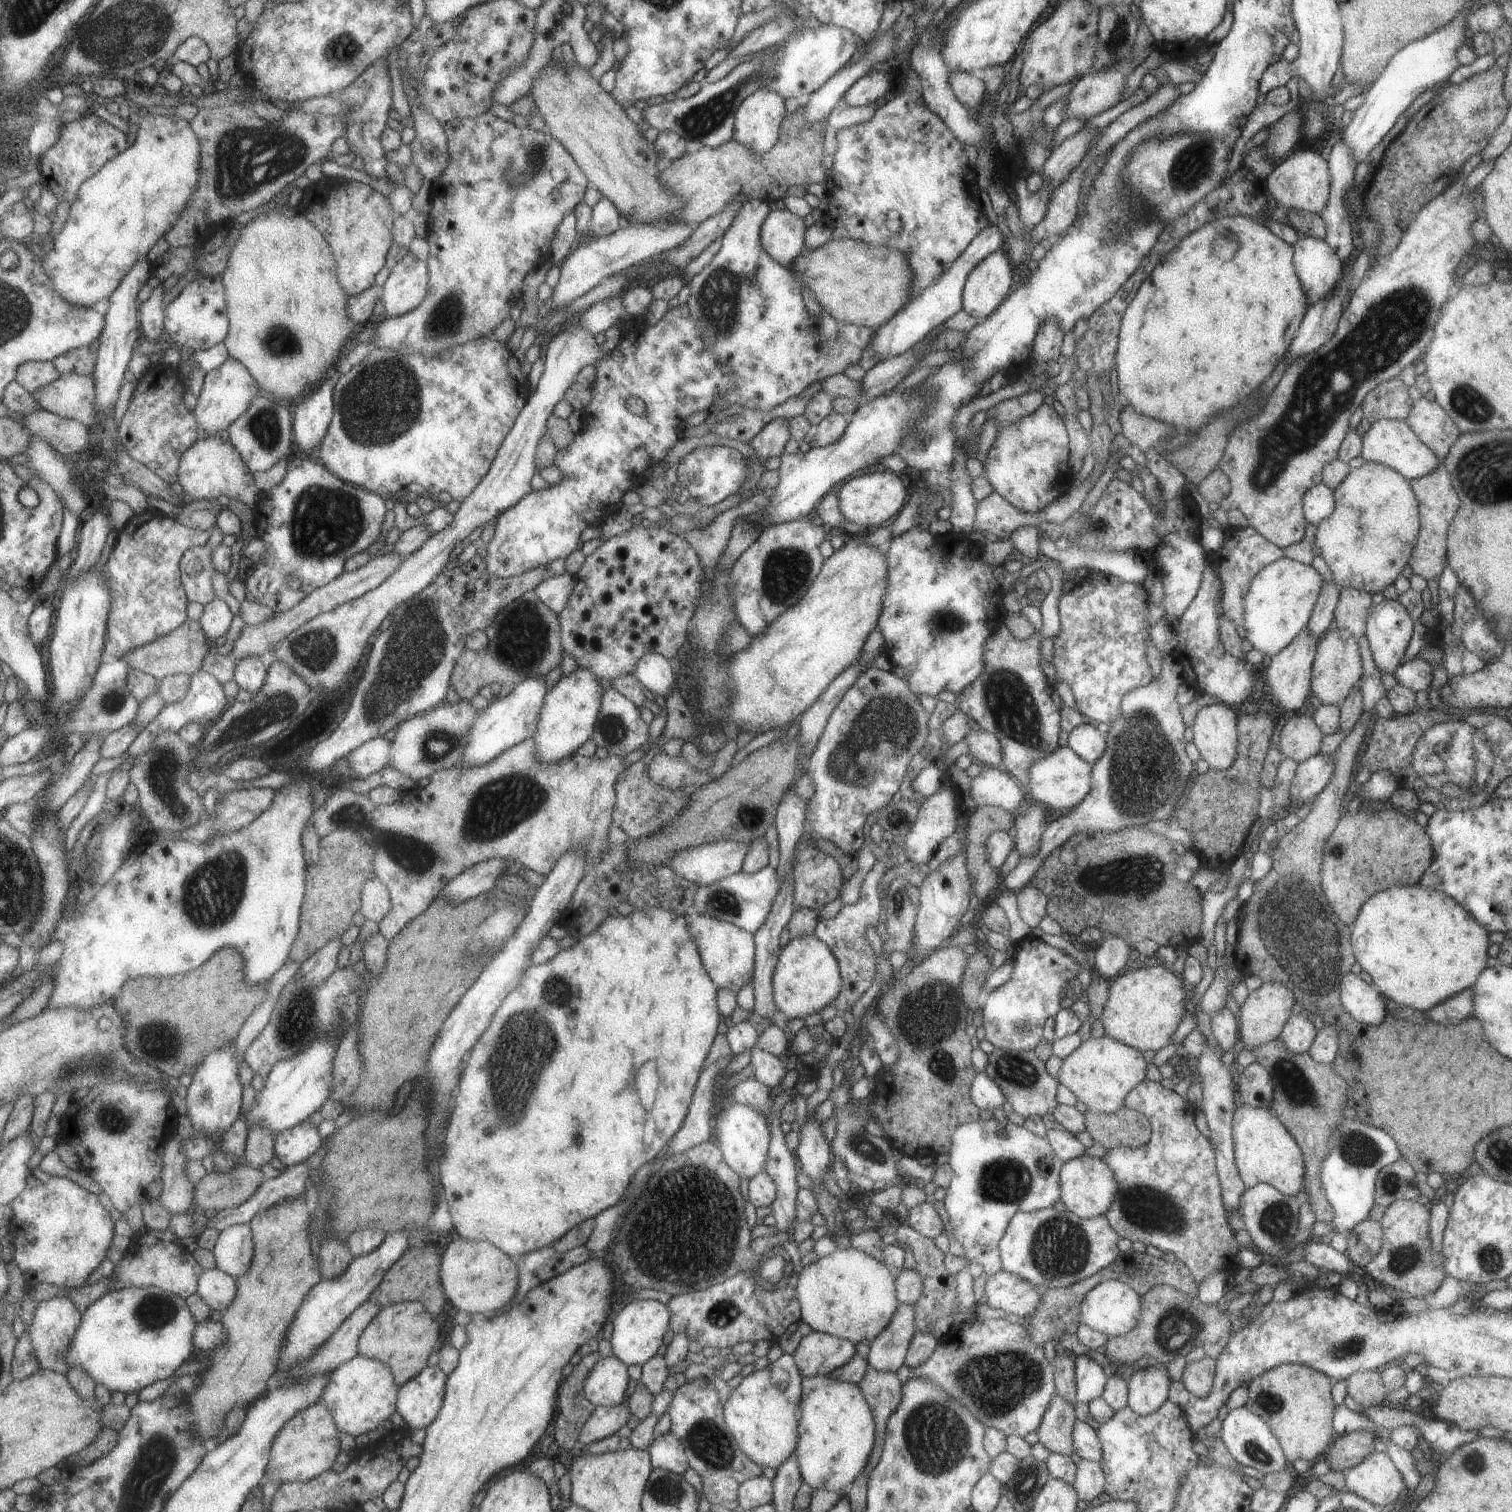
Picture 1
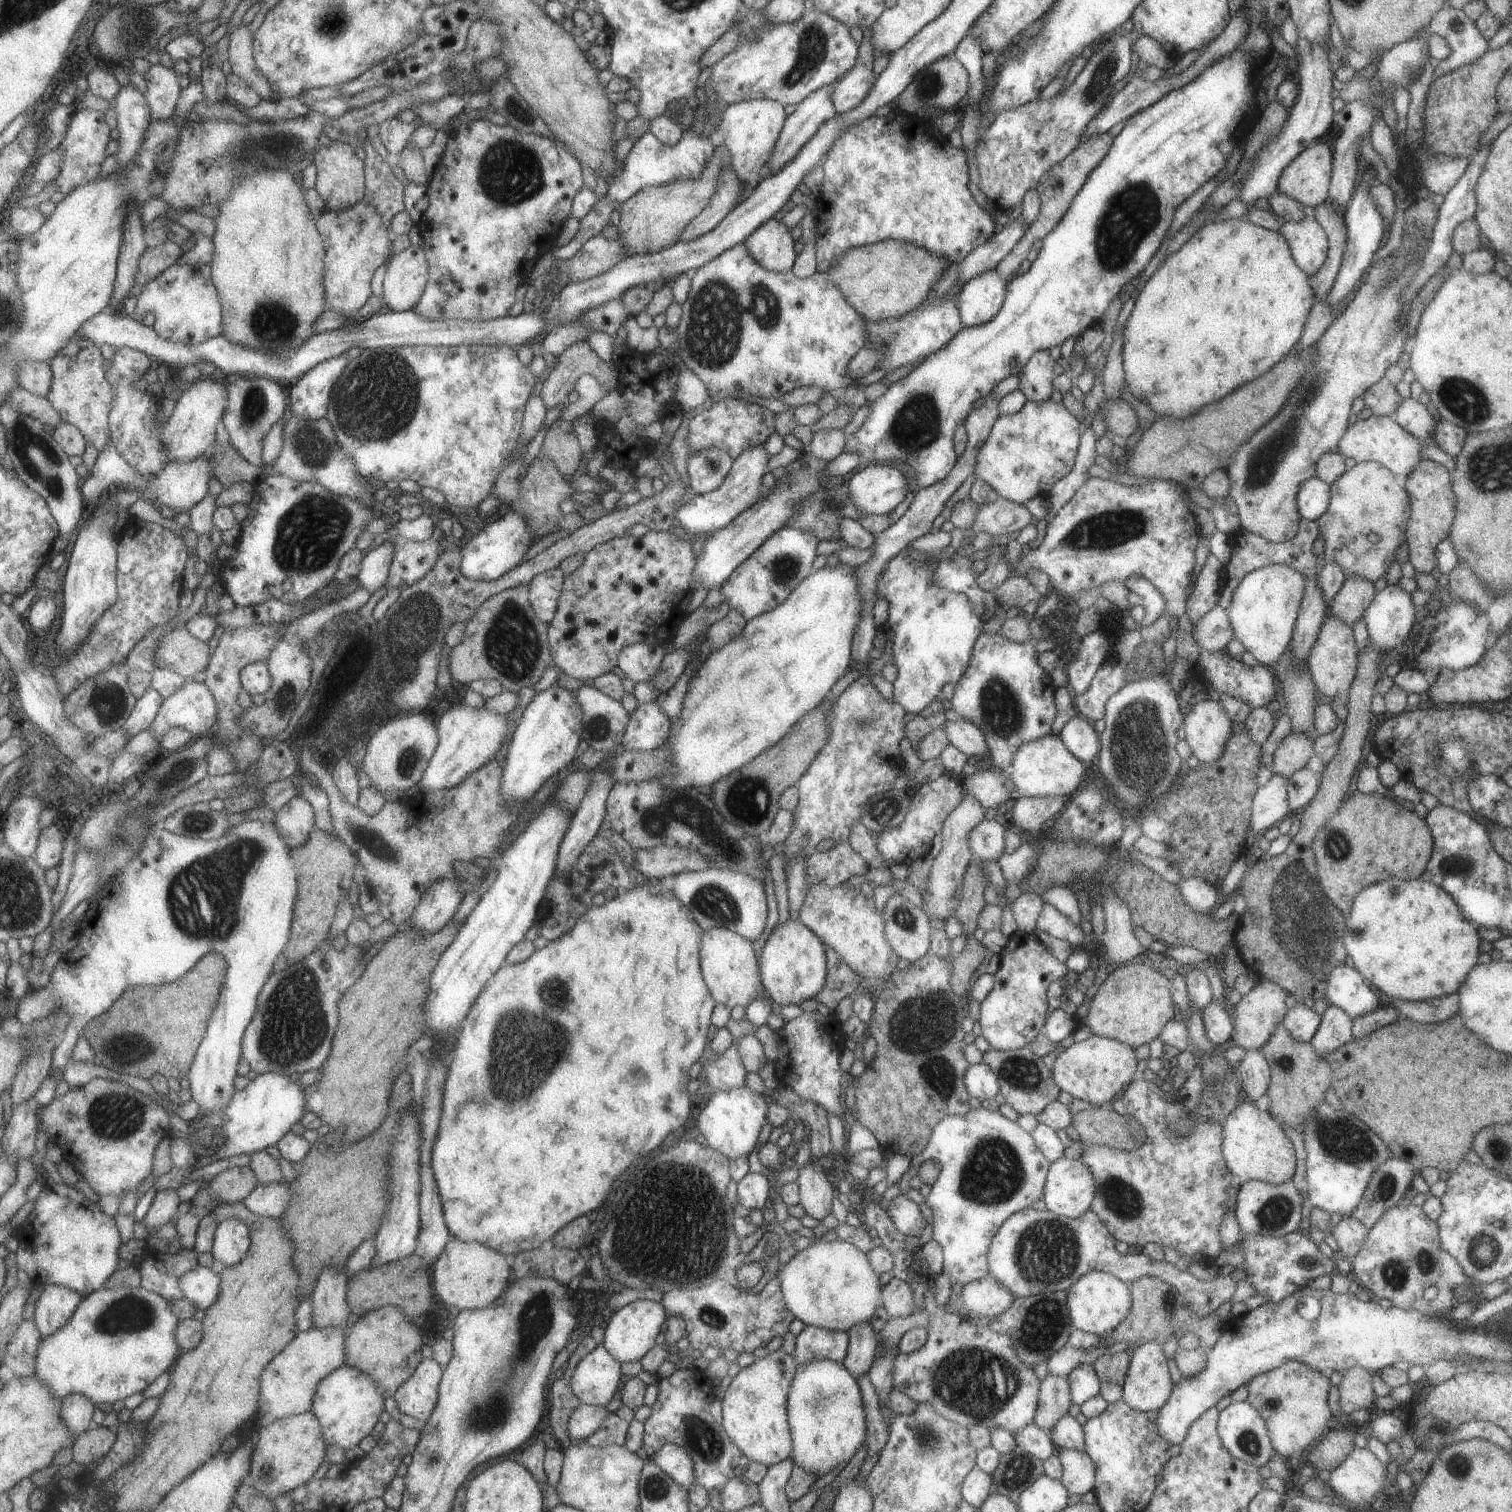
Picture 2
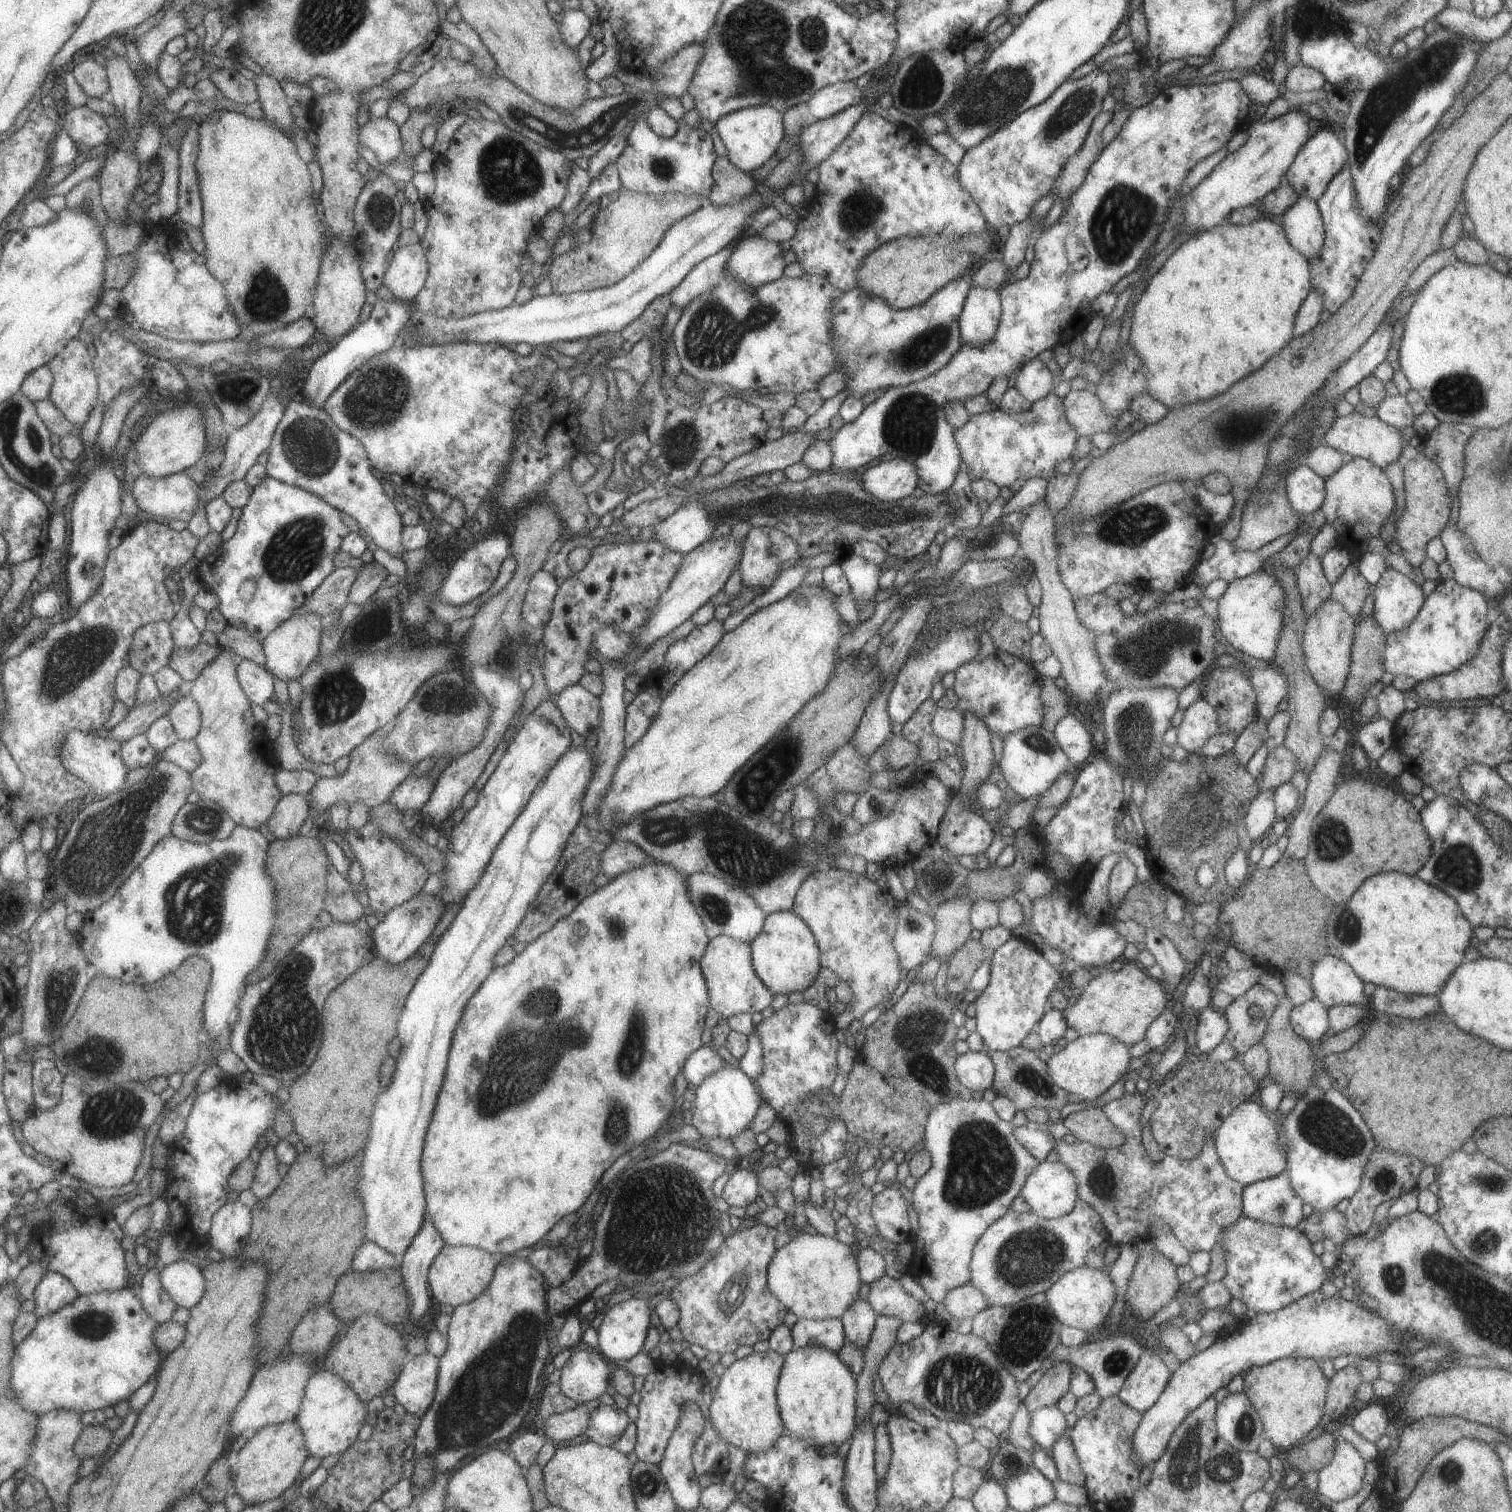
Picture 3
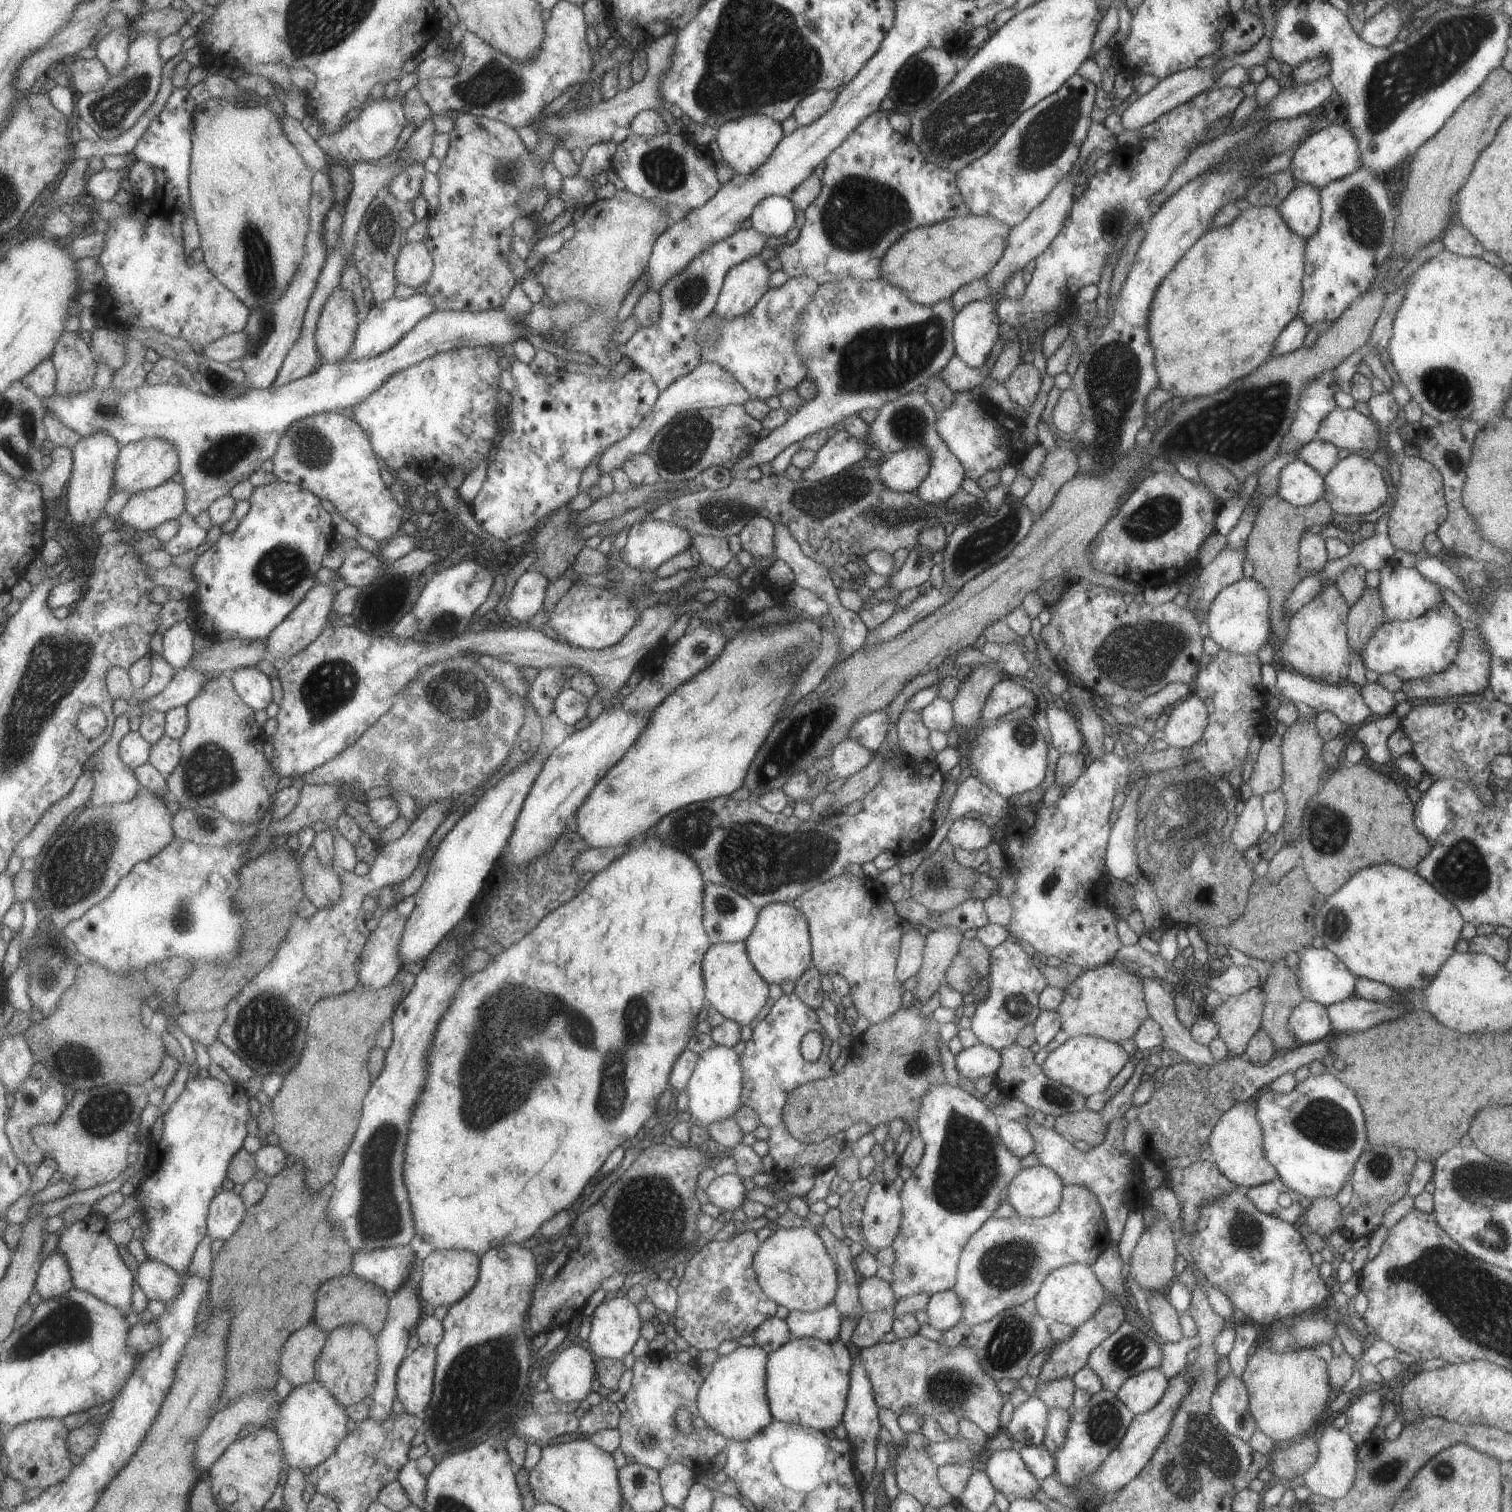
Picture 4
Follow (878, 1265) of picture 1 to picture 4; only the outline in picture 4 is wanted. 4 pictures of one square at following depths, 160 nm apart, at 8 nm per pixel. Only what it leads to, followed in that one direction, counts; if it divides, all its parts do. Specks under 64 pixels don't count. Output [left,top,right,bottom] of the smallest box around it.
[752,1227,837,1312]

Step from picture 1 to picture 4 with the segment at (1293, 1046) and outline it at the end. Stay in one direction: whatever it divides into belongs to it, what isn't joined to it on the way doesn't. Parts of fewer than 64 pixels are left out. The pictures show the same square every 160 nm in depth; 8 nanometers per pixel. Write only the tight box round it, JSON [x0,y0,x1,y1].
[1289,999,1332,1044]

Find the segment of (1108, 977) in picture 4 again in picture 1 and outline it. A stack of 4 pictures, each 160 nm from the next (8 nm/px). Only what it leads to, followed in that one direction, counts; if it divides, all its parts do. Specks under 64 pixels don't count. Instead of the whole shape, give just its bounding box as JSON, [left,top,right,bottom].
[1100,965,1189,1052]

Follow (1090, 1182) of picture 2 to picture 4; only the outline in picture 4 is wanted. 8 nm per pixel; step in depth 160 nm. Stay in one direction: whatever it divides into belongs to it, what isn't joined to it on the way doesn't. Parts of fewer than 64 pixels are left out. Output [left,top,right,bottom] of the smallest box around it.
[1005,1164,1064,1219]

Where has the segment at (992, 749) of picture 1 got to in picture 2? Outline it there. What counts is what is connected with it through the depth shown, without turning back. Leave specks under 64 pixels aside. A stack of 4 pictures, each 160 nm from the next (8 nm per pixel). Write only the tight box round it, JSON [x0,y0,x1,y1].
[943,720,989,760]

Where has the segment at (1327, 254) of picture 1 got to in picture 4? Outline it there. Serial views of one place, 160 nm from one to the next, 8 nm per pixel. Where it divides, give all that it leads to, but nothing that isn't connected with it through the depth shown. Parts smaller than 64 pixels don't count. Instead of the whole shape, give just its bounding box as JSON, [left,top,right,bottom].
[1277,183,1321,240]

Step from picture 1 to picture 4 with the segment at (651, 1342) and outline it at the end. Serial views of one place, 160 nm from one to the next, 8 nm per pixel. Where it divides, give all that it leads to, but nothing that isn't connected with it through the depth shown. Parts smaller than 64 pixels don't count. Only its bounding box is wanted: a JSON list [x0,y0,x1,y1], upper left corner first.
[588,1293,641,1360]

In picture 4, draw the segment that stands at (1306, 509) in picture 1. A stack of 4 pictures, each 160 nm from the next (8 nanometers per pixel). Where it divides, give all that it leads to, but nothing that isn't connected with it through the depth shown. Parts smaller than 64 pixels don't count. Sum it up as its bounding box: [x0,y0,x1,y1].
[1276,459,1323,507]

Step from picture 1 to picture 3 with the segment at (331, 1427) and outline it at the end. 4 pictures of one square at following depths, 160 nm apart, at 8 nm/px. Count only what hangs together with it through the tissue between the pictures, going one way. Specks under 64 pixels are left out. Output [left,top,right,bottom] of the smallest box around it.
[232,1419,309,1505]

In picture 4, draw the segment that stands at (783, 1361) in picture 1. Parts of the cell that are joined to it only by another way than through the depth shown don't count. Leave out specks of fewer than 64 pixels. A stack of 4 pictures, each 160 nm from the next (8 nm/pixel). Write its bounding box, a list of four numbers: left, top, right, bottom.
[696,1346,772,1441]

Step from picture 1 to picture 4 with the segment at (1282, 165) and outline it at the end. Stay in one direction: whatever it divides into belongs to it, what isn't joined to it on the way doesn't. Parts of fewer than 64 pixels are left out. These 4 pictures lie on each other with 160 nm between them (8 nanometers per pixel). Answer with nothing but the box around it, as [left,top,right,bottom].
[1289,124,1360,190]

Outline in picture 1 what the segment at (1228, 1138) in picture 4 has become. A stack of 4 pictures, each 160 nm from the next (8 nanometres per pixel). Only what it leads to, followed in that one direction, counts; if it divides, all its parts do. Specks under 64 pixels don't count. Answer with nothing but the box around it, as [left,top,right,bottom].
[1232,1106,1304,1198]

